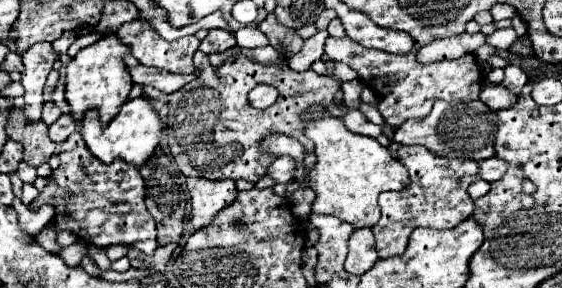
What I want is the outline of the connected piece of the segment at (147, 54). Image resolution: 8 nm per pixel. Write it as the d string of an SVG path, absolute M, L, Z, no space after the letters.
M141 18L123 24L117 30L117 36L121 38L121 42L131 46L133 56L143 66L157 66L177 74L191 74L195 70L191 60L195 50L199 48L199 40L195 36L183 36L179 40L165 42L151 28L151 24Z

